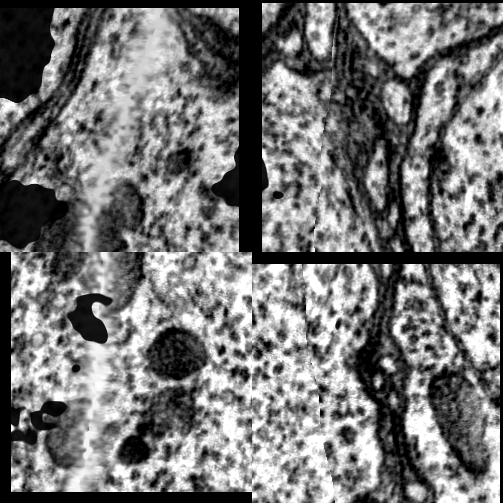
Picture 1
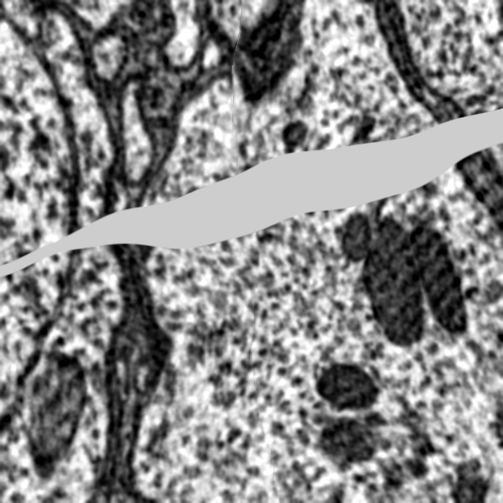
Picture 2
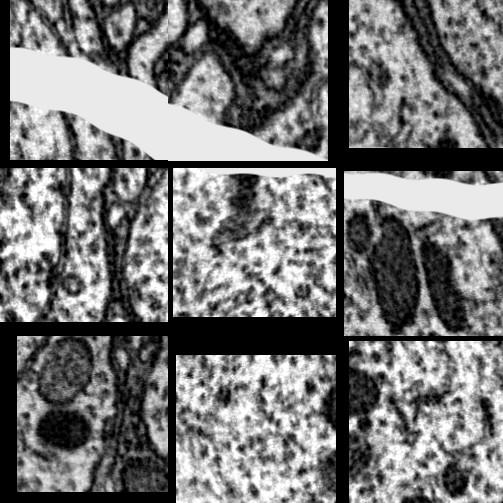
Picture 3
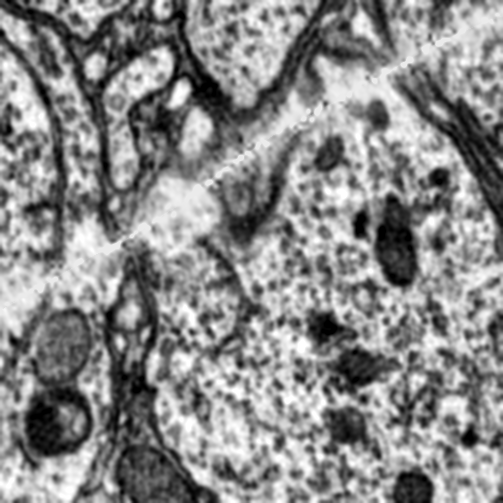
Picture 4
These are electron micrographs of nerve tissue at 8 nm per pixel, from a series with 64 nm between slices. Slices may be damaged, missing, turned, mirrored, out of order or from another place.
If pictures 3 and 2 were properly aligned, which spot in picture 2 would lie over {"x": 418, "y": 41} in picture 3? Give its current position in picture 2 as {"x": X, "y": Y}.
{"x": 384, "y": 55}

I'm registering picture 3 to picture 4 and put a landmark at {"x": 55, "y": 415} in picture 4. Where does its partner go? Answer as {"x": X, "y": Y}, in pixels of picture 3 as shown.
{"x": 60, "y": 422}

